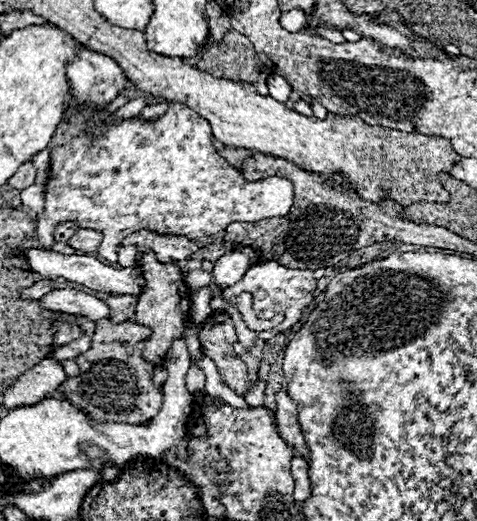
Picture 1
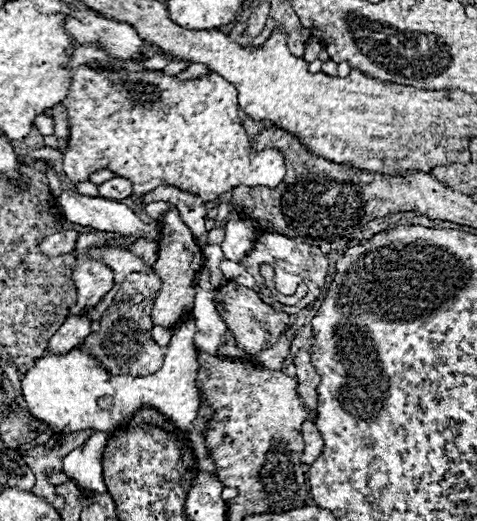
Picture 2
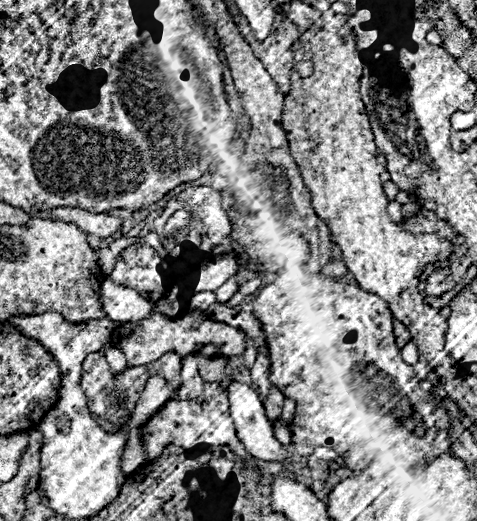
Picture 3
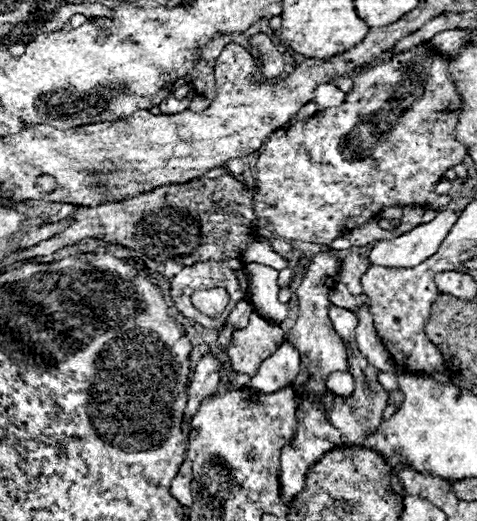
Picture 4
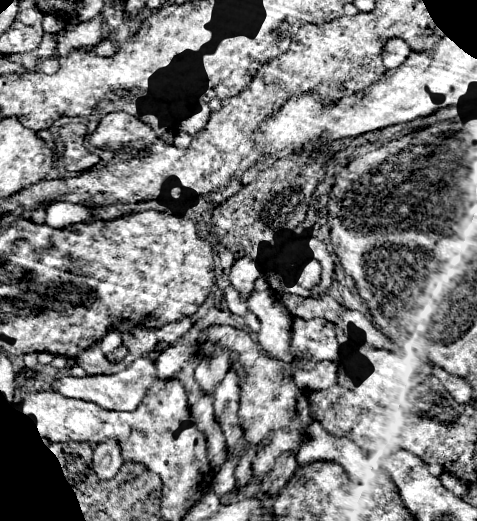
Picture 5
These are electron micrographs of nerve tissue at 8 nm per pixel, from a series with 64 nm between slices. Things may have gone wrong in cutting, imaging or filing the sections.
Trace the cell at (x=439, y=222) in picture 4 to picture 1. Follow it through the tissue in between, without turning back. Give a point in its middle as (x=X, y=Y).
(x=83, y=270)

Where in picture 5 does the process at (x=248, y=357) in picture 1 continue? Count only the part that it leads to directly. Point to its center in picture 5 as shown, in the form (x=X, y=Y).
(x=318, y=338)

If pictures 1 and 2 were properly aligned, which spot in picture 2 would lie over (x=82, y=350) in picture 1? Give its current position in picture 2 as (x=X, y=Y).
(x=105, y=305)

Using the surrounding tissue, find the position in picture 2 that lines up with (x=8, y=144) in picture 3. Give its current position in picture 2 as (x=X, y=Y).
(x=377, y=441)

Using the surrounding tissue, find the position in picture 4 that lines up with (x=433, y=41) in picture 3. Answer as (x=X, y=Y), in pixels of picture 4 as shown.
(x=18, y=58)

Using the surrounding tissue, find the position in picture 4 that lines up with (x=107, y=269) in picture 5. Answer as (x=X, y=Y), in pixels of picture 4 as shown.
(x=341, y=159)

